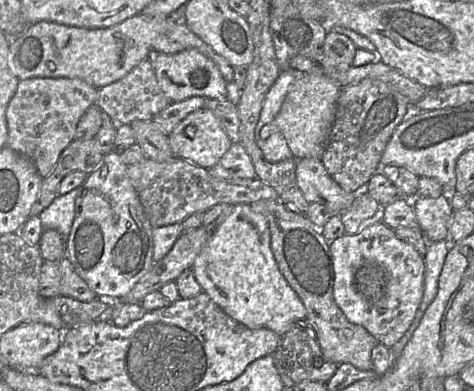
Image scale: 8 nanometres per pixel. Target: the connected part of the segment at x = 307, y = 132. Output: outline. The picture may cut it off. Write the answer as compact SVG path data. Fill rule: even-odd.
M299 73L290 84L274 124L283 134L295 159L319 159L323 155L335 117L336 100L342 87L333 79L316 74Z

